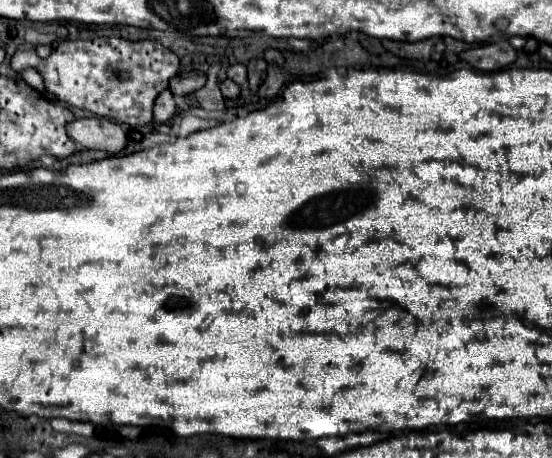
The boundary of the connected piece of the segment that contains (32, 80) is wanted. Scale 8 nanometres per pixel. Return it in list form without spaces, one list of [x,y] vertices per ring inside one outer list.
[[[26,68],[26,70],[22,72],[22,78],[24,78],[24,82],[26,82],[28,86],[32,86],[34,90],[44,92],[44,78],[38,74],[36,68]]]

